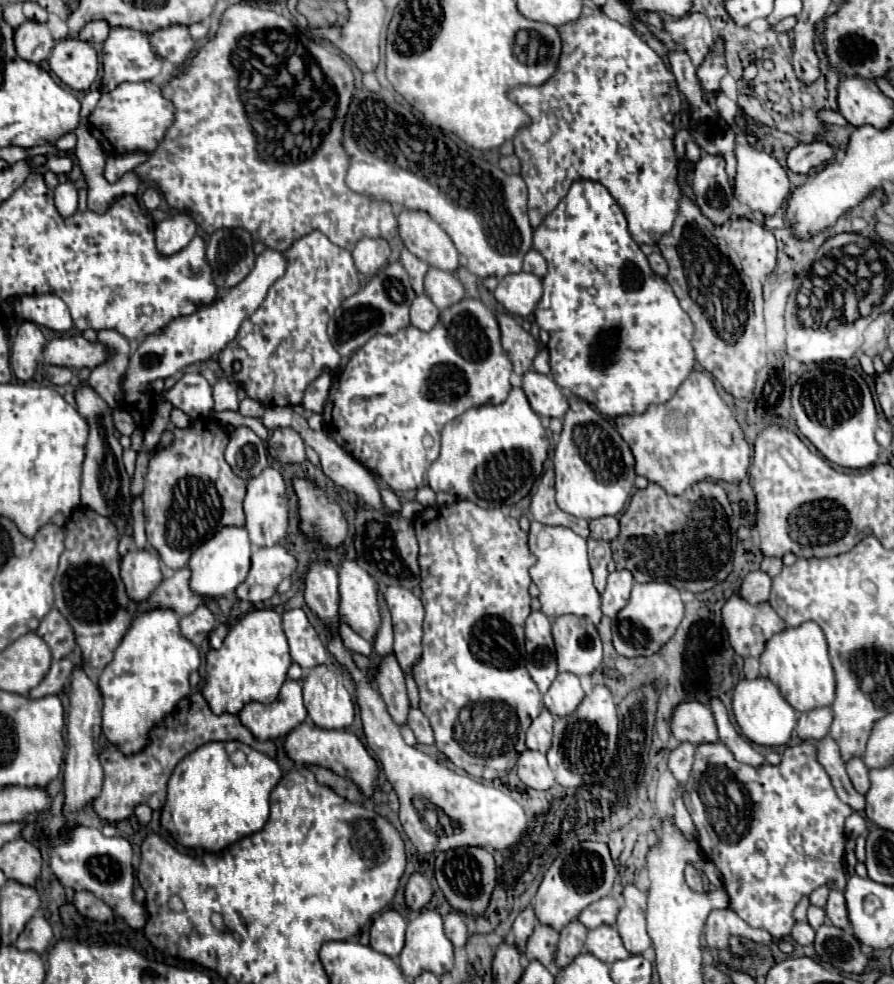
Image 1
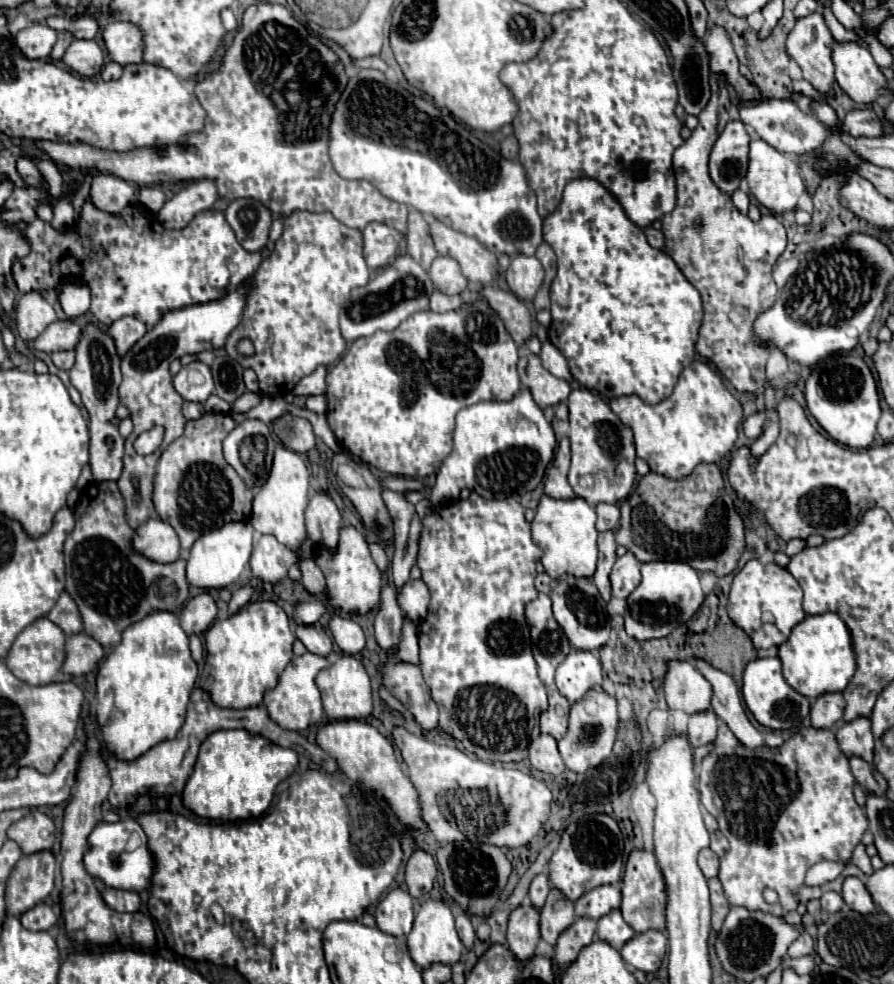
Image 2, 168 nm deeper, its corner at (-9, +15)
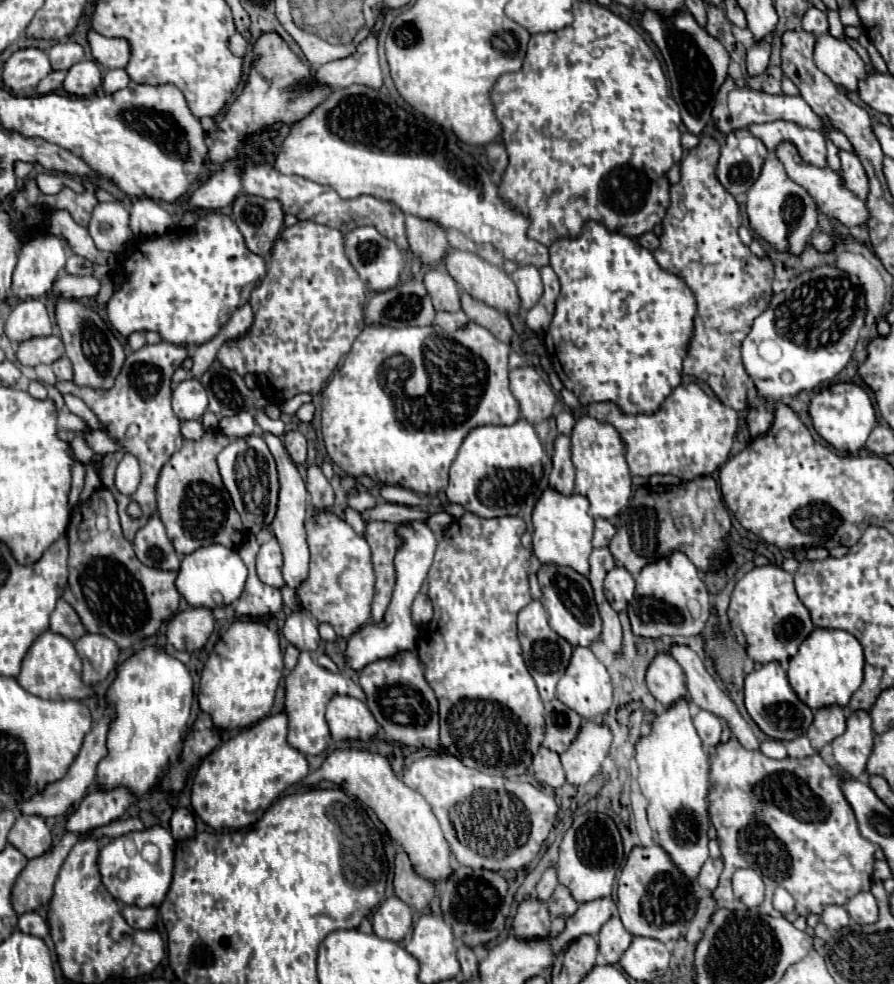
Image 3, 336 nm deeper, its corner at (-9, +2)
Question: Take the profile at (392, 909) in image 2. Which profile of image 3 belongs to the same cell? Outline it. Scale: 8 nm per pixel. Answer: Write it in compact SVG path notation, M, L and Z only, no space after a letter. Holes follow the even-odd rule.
M388 897L374 911L372 927L382 939L402 941L412 931L412 911L402 899Z

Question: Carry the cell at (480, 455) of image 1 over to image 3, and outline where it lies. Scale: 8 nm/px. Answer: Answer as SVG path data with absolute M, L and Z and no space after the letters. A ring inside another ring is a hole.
M518 419L508 427L476 427L466 435L450 467L450 485L446 489L446 497L450 503L458 503L478 517L516 515L536 491L536 485L542 477L542 455L544 449L540 439L526 419Z

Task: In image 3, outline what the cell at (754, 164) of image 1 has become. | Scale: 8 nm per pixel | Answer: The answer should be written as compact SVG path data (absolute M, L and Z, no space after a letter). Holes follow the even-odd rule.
M776 157L766 159L758 181L750 187L746 201L746 215L750 227L756 231L758 237L768 241L776 251L780 253L786 251L790 255L800 255L818 227L816 201L806 193L806 189L802 189L786 175L784 165Z

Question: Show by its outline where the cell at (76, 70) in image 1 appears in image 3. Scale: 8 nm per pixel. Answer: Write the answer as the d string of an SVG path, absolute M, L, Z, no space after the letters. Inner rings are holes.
M94 61L76 63L64 79L64 91L68 95L76 95L76 97L88 97L88 95L96 93L100 85L102 85L102 77L100 77L98 65Z

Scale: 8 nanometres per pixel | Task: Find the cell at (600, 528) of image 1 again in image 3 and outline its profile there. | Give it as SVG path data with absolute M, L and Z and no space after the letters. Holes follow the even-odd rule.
M596 519L594 523L594 537L592 537L592 545L594 547L606 547L610 543L610 539L614 537L616 529L610 521L606 519Z

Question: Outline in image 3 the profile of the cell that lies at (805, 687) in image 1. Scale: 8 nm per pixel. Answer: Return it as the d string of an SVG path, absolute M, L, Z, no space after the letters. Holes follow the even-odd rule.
M814 629L810 637L800 645L798 653L790 659L788 679L796 695L810 707L820 709L828 705L846 707L852 693L862 685L864 679L864 651L860 641L838 629Z

